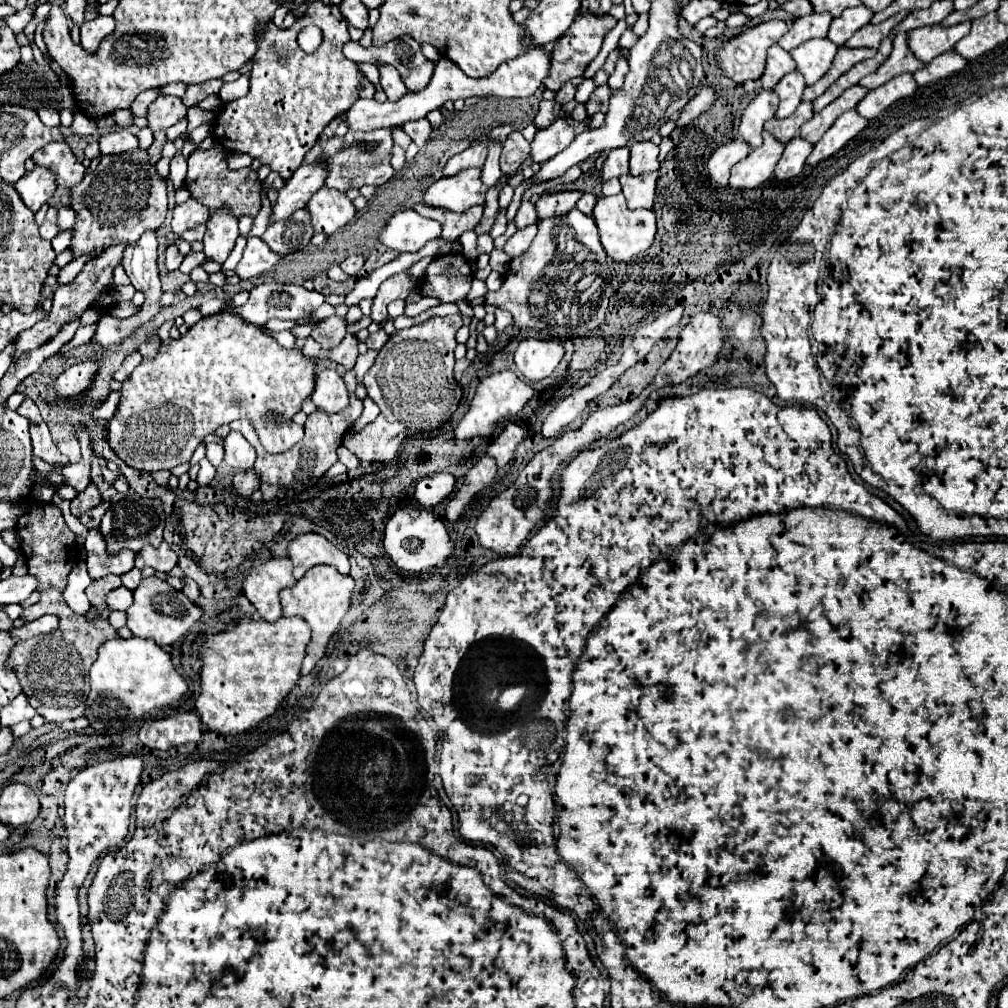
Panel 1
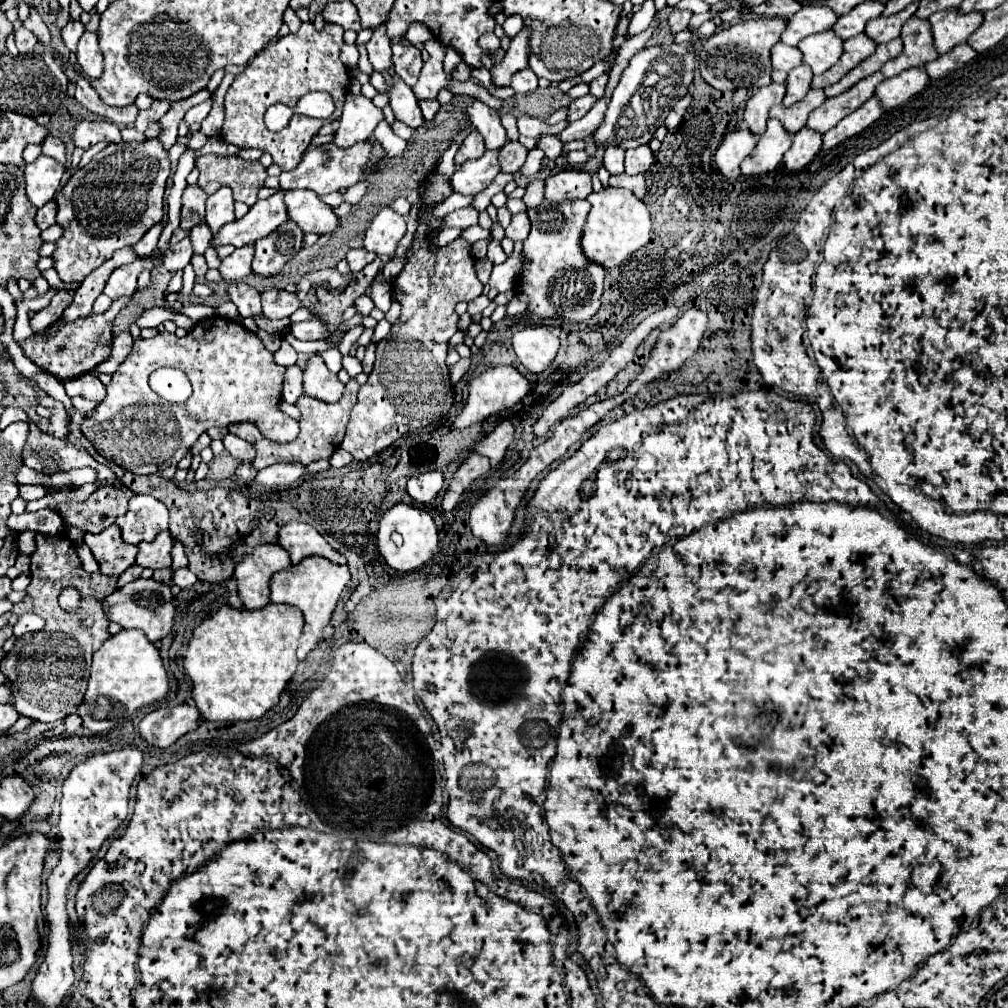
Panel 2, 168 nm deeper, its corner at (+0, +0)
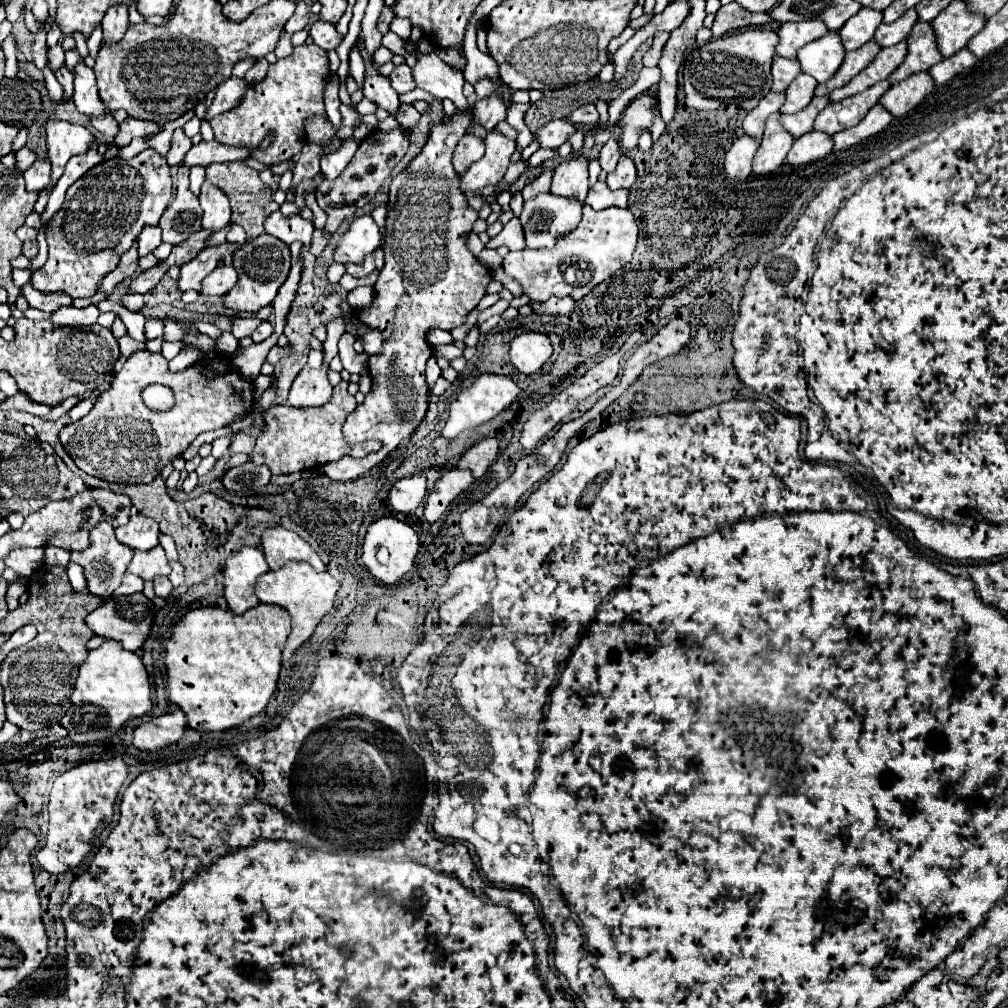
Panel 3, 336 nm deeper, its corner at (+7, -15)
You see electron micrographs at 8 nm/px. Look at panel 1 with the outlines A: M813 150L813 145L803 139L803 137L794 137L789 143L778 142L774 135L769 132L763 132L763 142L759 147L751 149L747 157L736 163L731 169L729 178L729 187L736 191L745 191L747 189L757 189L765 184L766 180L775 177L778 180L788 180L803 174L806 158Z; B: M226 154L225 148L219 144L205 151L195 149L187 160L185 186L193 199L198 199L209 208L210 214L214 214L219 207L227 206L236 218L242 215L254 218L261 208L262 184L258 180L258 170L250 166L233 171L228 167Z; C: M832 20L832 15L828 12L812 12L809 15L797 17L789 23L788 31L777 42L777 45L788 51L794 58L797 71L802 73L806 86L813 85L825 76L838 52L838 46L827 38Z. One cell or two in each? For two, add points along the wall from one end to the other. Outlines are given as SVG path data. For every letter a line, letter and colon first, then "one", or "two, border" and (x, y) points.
A: two, border (785, 144), (780, 158), (774, 167), (774, 176)
B: one
C: two, border (826, 37), (805, 40), (789, 52)

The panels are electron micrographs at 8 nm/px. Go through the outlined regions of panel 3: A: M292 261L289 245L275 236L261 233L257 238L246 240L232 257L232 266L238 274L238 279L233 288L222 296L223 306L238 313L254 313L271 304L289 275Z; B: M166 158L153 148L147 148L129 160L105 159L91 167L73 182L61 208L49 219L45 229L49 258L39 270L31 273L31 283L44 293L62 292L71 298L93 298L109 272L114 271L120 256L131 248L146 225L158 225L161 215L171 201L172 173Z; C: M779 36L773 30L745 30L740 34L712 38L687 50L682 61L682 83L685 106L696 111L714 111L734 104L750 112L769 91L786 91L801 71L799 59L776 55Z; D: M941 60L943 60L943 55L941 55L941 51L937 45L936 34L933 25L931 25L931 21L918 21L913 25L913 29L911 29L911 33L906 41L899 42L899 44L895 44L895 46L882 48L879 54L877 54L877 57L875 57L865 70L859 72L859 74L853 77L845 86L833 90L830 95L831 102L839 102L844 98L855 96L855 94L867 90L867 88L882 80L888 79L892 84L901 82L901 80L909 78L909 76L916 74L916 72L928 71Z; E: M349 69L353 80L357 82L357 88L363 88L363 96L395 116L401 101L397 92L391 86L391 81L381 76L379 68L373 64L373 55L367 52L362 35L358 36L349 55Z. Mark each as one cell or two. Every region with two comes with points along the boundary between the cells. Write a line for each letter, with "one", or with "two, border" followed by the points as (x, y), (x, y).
A: one
B: one
C: two, border (775, 54), (770, 69), (772, 77), (770, 87), (772, 90)
D: two, border (906, 41), (906, 55), (888, 78)
E: two, border (354, 47), (357, 49), (363, 62), (363, 87)

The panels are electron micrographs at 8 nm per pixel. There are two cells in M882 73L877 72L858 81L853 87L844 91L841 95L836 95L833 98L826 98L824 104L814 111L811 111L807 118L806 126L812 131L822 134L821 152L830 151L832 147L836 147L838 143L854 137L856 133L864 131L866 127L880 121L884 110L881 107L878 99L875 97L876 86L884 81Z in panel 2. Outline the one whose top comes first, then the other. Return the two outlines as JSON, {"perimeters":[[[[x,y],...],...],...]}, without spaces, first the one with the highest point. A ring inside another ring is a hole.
{"perimeters":[[[[877,72],[858,81],[841,95],[826,98],[824,104],[811,111],[806,126],[812,131],[823,134],[832,129],[846,115],[858,109],[870,97],[875,96],[876,86],[884,81],[882,73]]],[[[875,96],[870,97],[858,109],[852,111],[850,115],[846,115],[841,121],[838,121],[835,127],[822,134],[821,152],[830,151],[838,143],[842,143],[842,141],[854,137],[856,133],[864,131],[866,127],[880,121],[883,114],[884,110],[878,99]]]]}

